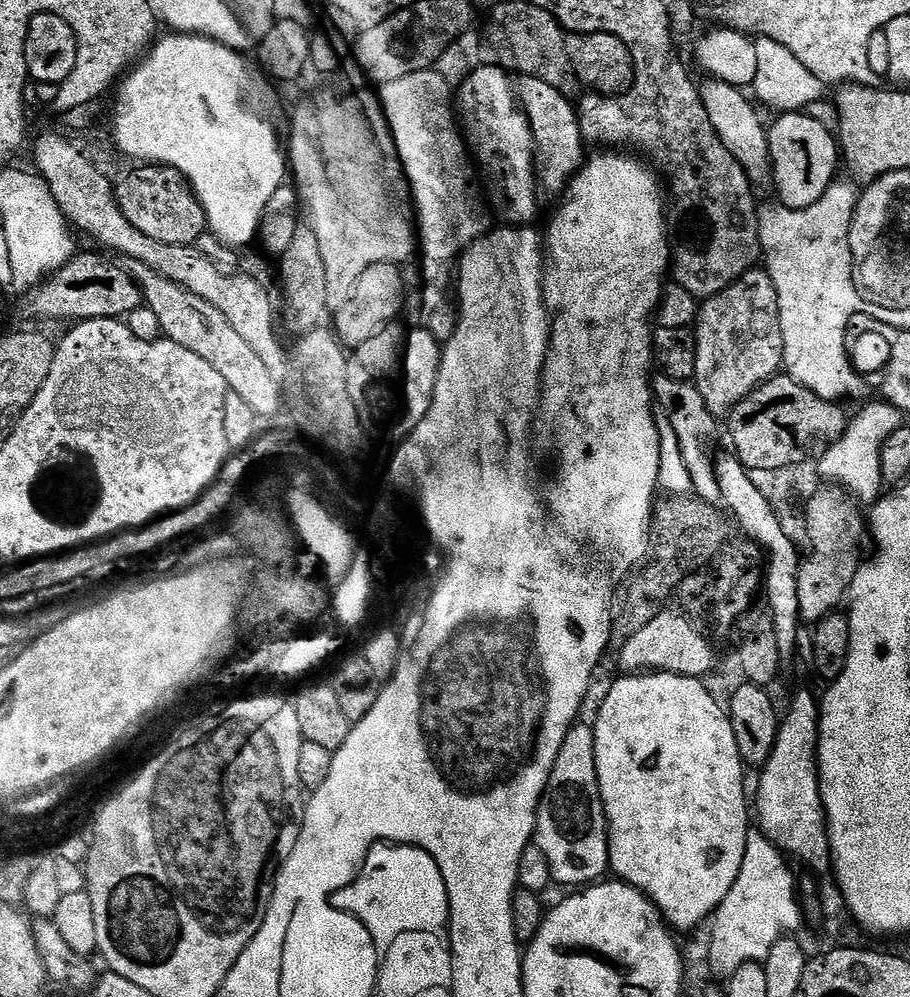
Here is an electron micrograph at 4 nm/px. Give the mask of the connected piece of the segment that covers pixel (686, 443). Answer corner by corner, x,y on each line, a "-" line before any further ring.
657,375
653,379
653,397
657,407
662,408
663,417
674,427
695,497
705,504
721,505
721,487
718,485
714,454
710,452
710,444
718,424
717,417
706,406
696,386
689,381
672,380
669,376

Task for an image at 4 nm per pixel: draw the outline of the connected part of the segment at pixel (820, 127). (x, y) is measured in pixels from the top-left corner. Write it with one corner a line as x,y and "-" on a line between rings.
805,111
798,112
785,112
775,117
776,121
771,121
768,128
768,149
770,150
770,158
772,159
772,179
774,181
774,192
777,192
779,203
783,204
785,208
809,208
814,205
814,202
818,202
826,190
833,184
833,181
837,179
838,173
836,173
836,163
839,165
842,160
842,153
838,147
837,137
834,135
833,129
823,124
821,120
814,121
808,117

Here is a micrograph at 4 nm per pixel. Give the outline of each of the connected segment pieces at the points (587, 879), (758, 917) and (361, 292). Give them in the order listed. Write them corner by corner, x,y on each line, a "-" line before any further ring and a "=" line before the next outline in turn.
577,722
566,734
550,782
540,799
536,815
534,843
550,862
553,881
572,886
588,886
599,881
608,867
608,819
604,813
594,762
594,727
=
750,838
746,844
742,868
730,893
716,908
710,925
712,936
708,950
711,972
726,980
742,965
761,963
775,942
791,935
804,922
796,877
785,867
785,857
765,838
=
390,262
371,264
362,274
362,278
358,278
358,286
354,286
354,294
350,294
350,302
346,302
346,306
335,309
336,339
348,350
354,350
370,342
370,338
382,334
382,330
393,327
401,319
405,299
406,276
401,265

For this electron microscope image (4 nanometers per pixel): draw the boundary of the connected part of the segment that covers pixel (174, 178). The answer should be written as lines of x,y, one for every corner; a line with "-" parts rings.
159,164
136,166
129,176
124,176
114,184
116,201
126,214
126,222
134,230
154,238
154,242
166,242
170,246
192,246
208,232
208,219
202,202
188,185
188,179
176,168
166,168

